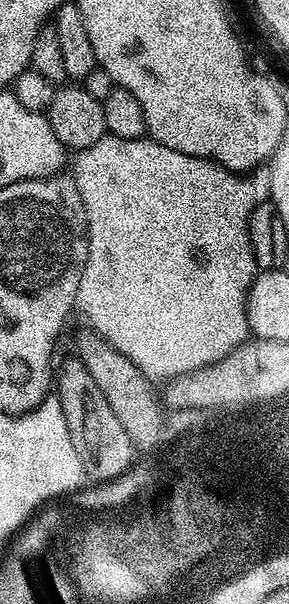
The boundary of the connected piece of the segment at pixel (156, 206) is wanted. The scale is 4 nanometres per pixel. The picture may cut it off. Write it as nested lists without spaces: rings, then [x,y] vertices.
[[[101,141],[90,145],[76,163],[74,178],[78,185],[78,193],[84,199],[86,221],[90,225],[90,254],[86,257],[84,279],[78,285],[77,304],[84,303],[84,319],[98,329],[104,340],[118,353],[122,353],[131,363],[153,381],[171,381],[179,375],[187,375],[189,371],[197,371],[200,367],[209,367],[222,357],[226,357],[242,343],[247,343],[250,335],[246,330],[248,316],[248,290],[256,280],[250,245],[250,213],[256,206],[270,195],[268,176],[261,170],[244,174],[227,171],[225,167],[215,166],[211,159],[189,159],[186,153],[166,151],[160,143],[151,141]]]

